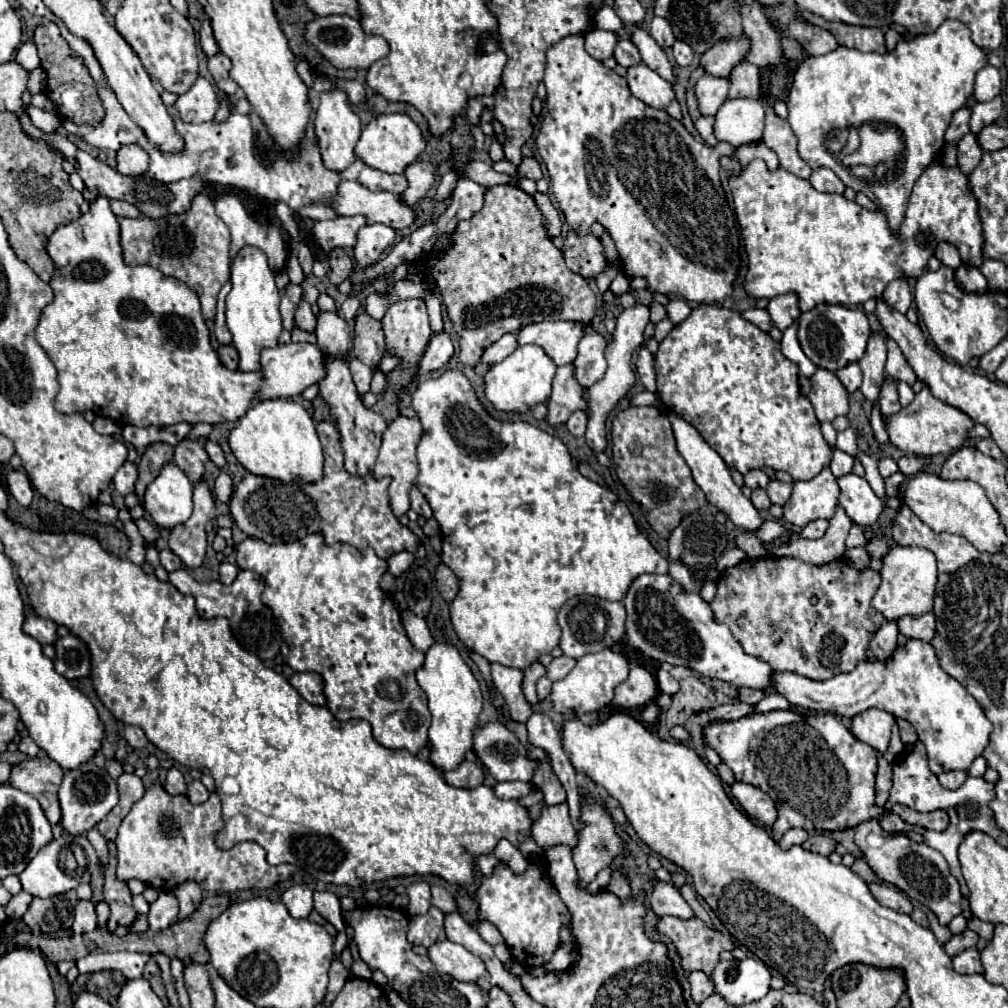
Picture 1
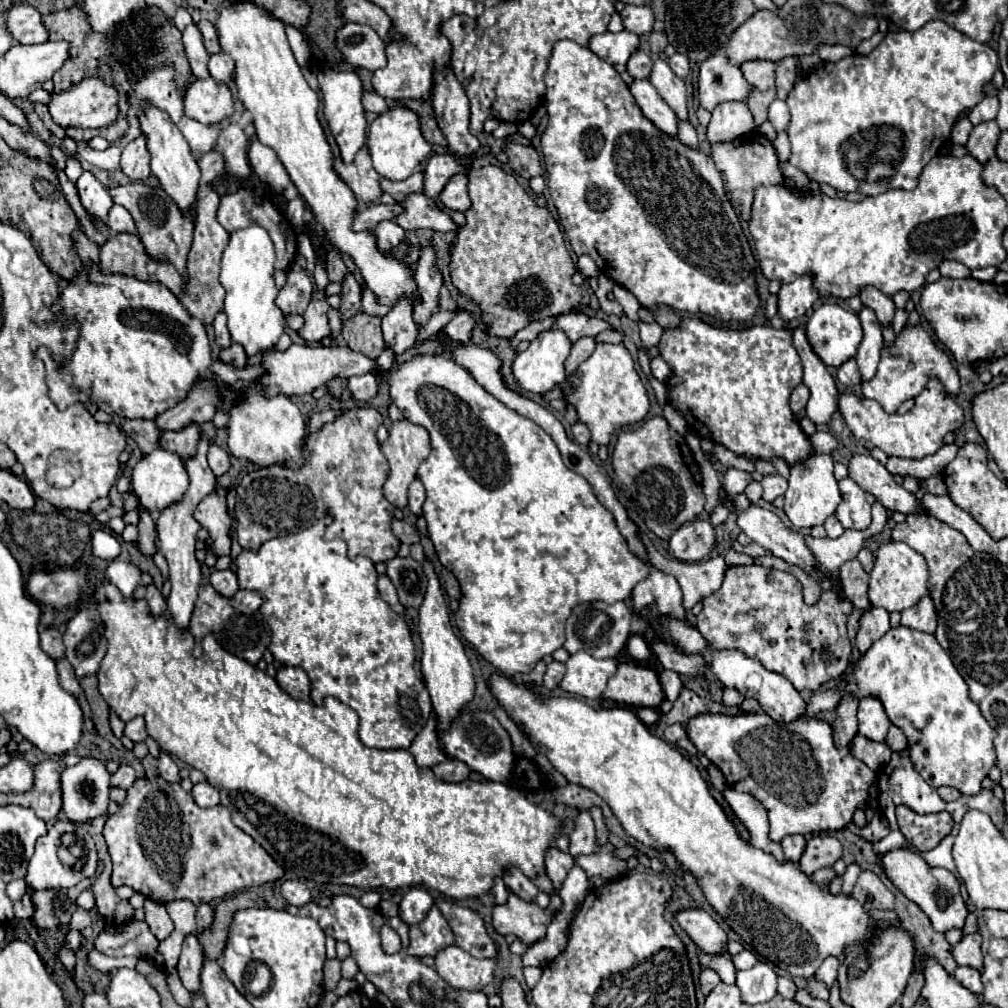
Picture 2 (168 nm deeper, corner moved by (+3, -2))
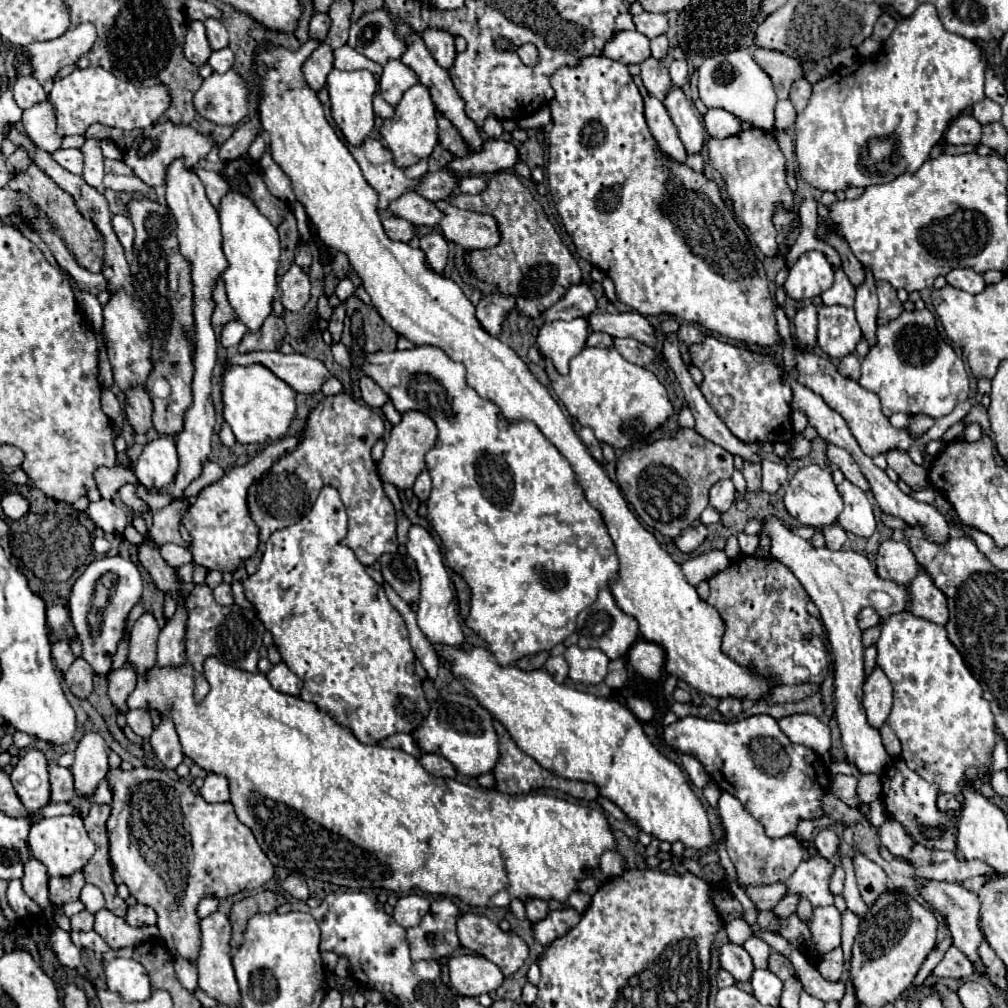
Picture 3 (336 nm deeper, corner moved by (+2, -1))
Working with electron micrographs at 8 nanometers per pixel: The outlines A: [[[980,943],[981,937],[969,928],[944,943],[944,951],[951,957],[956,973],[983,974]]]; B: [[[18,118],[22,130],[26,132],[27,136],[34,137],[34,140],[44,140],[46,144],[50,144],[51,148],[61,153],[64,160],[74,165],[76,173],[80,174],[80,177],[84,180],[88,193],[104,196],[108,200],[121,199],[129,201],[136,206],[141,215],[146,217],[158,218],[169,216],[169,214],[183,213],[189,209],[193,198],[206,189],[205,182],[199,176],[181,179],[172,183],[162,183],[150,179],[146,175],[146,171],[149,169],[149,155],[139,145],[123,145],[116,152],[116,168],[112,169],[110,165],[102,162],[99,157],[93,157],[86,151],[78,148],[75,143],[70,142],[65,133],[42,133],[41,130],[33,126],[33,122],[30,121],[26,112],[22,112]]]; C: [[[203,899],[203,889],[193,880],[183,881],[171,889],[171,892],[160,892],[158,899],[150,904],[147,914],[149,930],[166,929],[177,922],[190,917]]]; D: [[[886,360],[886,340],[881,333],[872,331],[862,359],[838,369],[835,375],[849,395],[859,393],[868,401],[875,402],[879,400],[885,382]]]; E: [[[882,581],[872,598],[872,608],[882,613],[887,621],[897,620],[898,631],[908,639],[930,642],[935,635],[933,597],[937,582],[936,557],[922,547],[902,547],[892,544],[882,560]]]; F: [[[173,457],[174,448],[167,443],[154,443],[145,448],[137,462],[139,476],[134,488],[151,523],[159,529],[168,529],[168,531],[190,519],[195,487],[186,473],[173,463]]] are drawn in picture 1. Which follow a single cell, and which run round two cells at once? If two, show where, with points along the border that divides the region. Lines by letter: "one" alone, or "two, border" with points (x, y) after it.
A: two, border (978, 947), (965, 948), (951, 958)
B: two, border (115, 170), (131, 176), (145, 174)
C: two, border (170, 892), (175, 896), (178, 904), (178, 919)
D: two, border (858, 362), (862, 374), (859, 392)
E: two, border (932, 612), (926, 612), (917, 616), (908, 614), (901, 616), (897, 620)
F: two, border (172, 462), (168, 462), (147, 485), (143, 492), (142, 500)

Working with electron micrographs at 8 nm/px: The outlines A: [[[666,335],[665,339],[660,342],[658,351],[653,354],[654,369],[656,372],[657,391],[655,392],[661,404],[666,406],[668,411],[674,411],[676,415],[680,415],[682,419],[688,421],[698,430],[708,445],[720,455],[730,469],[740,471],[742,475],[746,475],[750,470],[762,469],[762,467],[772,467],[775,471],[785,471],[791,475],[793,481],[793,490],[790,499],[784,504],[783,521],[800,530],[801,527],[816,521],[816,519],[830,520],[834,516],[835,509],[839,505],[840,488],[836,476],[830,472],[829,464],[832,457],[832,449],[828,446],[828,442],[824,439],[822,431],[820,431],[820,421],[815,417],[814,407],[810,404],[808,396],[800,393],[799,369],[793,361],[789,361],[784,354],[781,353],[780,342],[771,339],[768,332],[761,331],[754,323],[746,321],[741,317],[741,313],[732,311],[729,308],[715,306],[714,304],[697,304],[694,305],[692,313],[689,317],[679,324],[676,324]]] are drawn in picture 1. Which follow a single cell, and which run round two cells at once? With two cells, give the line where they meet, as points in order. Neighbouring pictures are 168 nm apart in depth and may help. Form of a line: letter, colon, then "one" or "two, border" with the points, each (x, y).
A: two, border (828, 467), (826, 466), (807, 480), (799, 479), (794, 481)

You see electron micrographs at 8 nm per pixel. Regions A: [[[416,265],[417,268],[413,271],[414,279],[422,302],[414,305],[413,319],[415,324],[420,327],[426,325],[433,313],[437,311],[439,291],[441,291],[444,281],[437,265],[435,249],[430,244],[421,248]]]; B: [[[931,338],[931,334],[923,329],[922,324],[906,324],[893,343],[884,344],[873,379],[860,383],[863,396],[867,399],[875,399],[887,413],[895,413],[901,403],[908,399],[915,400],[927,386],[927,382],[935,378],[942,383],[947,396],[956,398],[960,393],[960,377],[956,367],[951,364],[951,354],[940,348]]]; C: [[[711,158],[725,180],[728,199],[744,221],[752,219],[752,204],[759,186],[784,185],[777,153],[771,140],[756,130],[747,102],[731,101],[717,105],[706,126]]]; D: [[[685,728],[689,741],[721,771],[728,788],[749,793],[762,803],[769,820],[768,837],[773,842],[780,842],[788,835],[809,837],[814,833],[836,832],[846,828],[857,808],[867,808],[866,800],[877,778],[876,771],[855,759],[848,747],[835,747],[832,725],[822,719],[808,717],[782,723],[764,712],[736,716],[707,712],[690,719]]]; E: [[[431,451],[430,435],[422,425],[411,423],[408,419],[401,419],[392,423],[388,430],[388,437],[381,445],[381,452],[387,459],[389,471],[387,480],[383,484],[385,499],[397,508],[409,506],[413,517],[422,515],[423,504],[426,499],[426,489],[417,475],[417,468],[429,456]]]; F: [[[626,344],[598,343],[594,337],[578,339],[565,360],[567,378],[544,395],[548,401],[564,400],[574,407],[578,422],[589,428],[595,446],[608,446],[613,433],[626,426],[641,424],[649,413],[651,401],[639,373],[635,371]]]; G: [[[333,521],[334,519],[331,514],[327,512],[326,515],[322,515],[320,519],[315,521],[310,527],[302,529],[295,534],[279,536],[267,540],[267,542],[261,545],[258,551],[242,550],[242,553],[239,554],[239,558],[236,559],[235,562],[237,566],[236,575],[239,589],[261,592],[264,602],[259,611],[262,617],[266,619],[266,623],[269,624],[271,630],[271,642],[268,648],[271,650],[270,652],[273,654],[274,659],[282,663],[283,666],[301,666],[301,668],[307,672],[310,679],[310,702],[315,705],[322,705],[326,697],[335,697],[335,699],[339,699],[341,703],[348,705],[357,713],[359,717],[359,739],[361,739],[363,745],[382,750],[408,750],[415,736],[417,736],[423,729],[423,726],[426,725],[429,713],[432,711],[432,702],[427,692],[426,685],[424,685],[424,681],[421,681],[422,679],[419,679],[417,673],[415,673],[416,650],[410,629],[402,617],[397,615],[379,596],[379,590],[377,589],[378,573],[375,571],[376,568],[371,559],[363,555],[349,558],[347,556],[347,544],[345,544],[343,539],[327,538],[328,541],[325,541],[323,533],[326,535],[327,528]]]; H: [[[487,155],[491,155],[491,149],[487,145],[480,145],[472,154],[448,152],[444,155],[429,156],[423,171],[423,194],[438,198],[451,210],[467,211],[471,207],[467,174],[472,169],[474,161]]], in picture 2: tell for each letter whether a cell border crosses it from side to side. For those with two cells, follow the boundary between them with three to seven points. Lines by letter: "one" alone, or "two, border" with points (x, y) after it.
A: one
B: one
C: two, border (755, 130), (740, 134), (732, 140), (710, 143)
D: one
E: two, border (417, 478), (407, 489), (408, 504)
F: two, border (599, 343), (575, 370), (568, 374)
G: one
H: two, border (466, 174), (463, 172), (455, 174), (440, 191), (438, 197)

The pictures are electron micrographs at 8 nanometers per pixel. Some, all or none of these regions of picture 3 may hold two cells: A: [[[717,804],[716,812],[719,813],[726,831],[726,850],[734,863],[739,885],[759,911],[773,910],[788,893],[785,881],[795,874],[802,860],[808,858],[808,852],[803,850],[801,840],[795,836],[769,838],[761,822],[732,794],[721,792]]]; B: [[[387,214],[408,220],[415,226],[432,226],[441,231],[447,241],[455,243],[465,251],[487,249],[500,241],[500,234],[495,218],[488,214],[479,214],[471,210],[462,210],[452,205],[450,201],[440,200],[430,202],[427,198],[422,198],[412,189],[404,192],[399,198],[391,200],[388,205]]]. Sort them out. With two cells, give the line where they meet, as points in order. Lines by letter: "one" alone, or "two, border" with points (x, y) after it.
A: two, border (784, 881), (780, 880), (759, 886), (745, 885), (742, 887)
B: two, border (434, 202), (435, 207), (442, 215), (436, 227)

